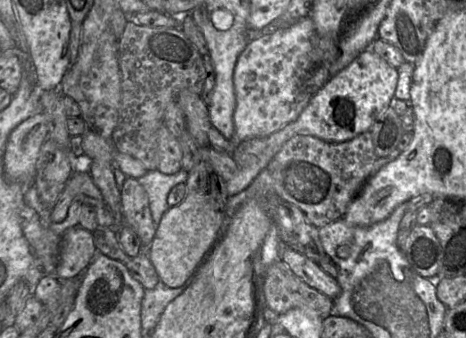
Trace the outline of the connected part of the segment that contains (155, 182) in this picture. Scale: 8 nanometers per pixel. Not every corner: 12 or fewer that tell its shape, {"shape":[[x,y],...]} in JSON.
{"shape":[[149,170],[138,182],[148,194],[155,227],[169,208],[170,190],[188,172]]}

